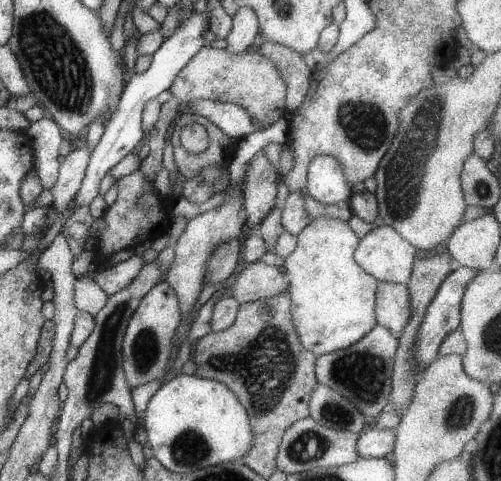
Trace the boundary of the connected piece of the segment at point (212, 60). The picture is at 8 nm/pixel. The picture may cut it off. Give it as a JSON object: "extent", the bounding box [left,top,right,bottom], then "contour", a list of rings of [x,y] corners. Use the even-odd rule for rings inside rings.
{"extent":[168,46,286,129],"contour":[[[204,46],[177,72],[168,90],[172,97],[187,104],[193,100],[211,99],[241,106],[263,129],[282,118],[286,111],[285,84],[271,60],[261,54],[229,54],[225,49]]]}

